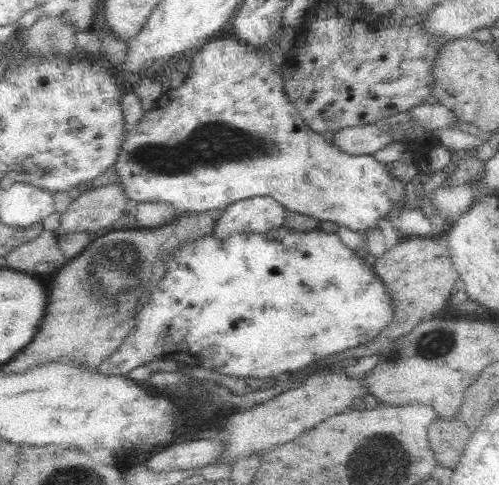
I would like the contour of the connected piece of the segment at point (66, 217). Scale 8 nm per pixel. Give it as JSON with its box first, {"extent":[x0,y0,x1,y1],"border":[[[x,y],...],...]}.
{"extent":[54,180,128,239],"border":[[[119,180],[111,186],[81,189],[60,216],[54,235],[57,239],[73,232],[91,232],[97,236],[95,230],[111,228],[122,216],[128,200]]]}

